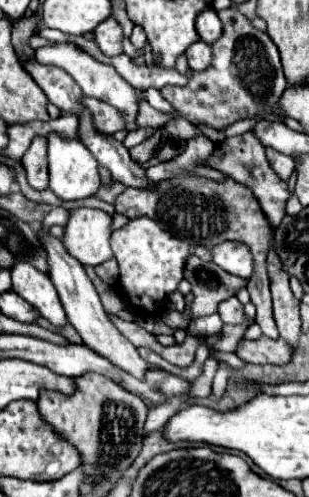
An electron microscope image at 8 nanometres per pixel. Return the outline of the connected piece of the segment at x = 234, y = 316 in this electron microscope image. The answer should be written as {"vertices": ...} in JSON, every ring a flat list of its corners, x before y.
{"vertices":[[233,296,225,302,219,304,219,316,225,324,245,324,245,312,243,312,243,304]]}

